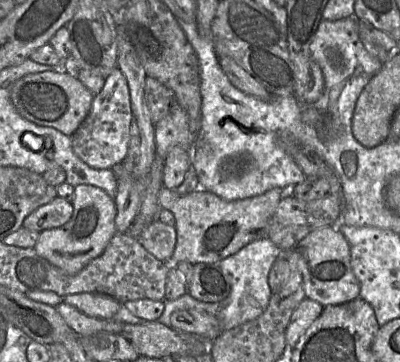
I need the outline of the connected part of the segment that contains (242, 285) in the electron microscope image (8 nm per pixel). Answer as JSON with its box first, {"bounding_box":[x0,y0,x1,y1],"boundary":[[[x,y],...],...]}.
{"bounding_box":[159,238,283,331],"boundary":[[[258,238],[238,252],[222,259],[220,267],[226,272],[231,284],[229,295],[219,302],[202,302],[192,297],[189,292],[176,300],[165,301],[165,309],[159,321],[170,327],[170,317],[176,310],[195,309],[214,315],[219,321],[221,331],[228,331],[259,317],[267,308],[272,295],[268,283],[271,267],[283,251],[268,238]]]}

